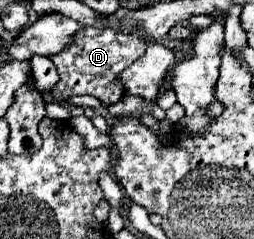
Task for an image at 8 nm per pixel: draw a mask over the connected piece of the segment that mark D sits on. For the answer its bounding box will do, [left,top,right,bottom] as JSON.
[49,27,147,105]

